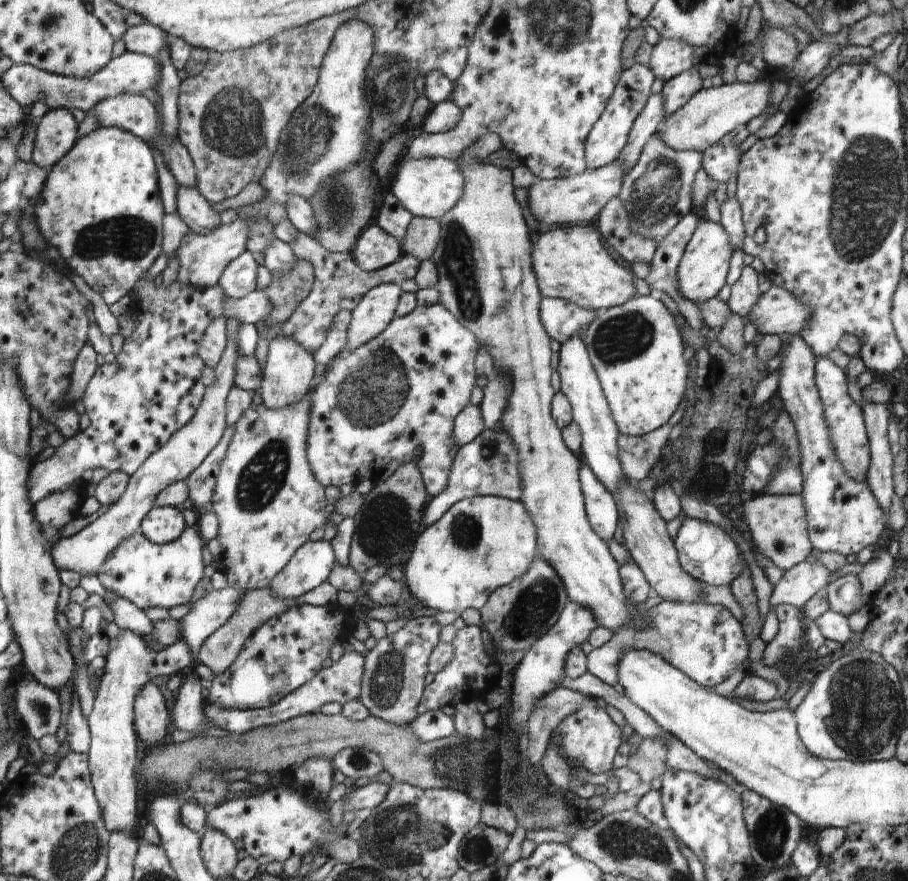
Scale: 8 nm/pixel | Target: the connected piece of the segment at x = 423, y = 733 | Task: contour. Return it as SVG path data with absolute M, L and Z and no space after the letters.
M442 709L428 711L418 715L411 724L414 738L420 742L434 742L455 733L454 717L444 714Z

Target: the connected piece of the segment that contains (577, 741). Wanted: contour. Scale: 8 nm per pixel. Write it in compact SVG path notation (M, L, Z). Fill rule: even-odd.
M588 697L584 706L563 720L556 728L560 732L562 748L568 754L568 758L580 762L586 770L592 774L602 774L612 768L612 760L618 752L618 746L622 744L622 732L614 724L614 720L608 716L608 712L596 704L594 697Z

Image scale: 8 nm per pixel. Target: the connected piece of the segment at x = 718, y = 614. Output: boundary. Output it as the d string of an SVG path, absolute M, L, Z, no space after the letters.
M700 600L700 602L662 601L648 612L648 626L638 628L632 624L614 630L608 642L593 649L587 656L587 671L598 680L614 686L618 681L618 663L629 648L646 649L659 654L668 664L679 668L704 688L730 678L740 666L747 667L749 644L744 638L741 623L724 606Z

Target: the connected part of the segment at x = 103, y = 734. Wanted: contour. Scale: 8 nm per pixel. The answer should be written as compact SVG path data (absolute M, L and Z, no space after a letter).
M122 630L120 638L110 639L104 675L101 677L94 710L89 717L92 729L92 750L90 752L92 778L96 796L104 809L104 820L110 832L126 832L132 835L138 827L140 794L138 774L140 746L142 744L136 728L136 705L140 692L158 676L174 676L194 663L194 654L188 642L179 640L163 651L156 652L148 647L146 640L134 630Z

